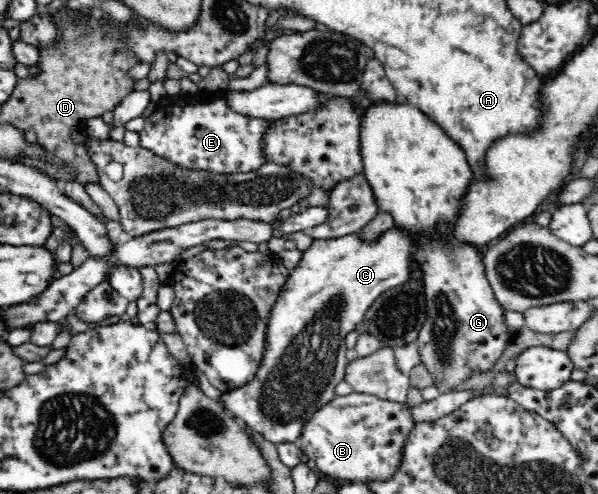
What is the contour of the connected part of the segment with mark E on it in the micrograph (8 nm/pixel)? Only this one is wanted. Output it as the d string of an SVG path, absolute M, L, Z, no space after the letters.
M225 91L217 96L207 95L165 95L151 115L144 120L143 129L138 132L140 145L155 153L158 157L169 159L171 163L183 166L187 169L201 169L215 171L215 173L239 174L257 170L266 162L266 156L262 152L262 140L264 132L268 129L271 120L264 118L251 118L233 112L224 99Z

